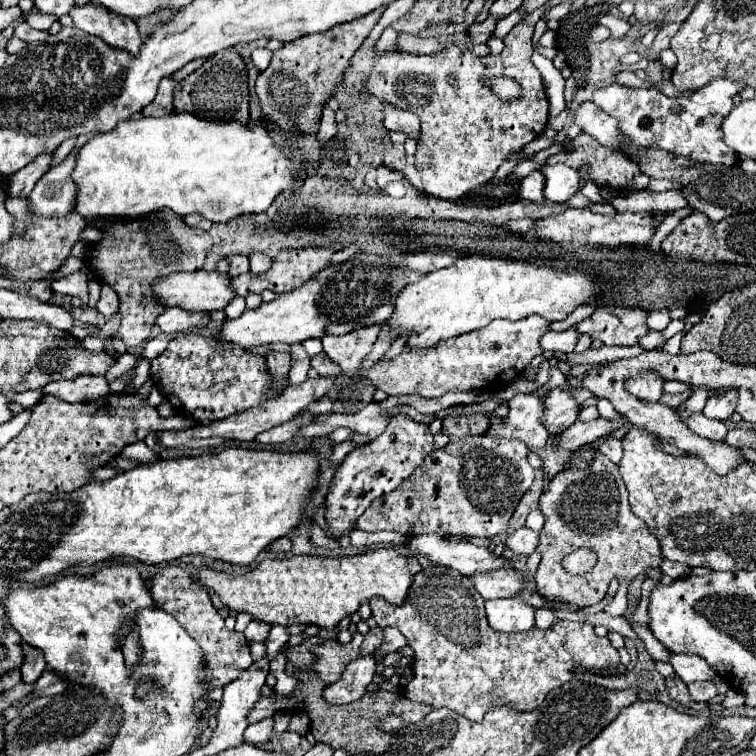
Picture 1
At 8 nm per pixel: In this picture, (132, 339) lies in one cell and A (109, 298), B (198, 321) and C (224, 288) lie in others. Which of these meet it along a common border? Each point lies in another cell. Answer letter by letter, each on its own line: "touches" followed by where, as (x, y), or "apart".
A: touches (115, 292)
B: touches (160, 314)
C: touches (169, 275)

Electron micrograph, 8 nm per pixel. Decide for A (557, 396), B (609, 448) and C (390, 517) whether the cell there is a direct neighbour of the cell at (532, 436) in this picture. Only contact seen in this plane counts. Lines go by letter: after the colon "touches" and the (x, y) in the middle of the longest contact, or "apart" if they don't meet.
A: touches (542, 422)
B: apart
C: touches (510, 438)

